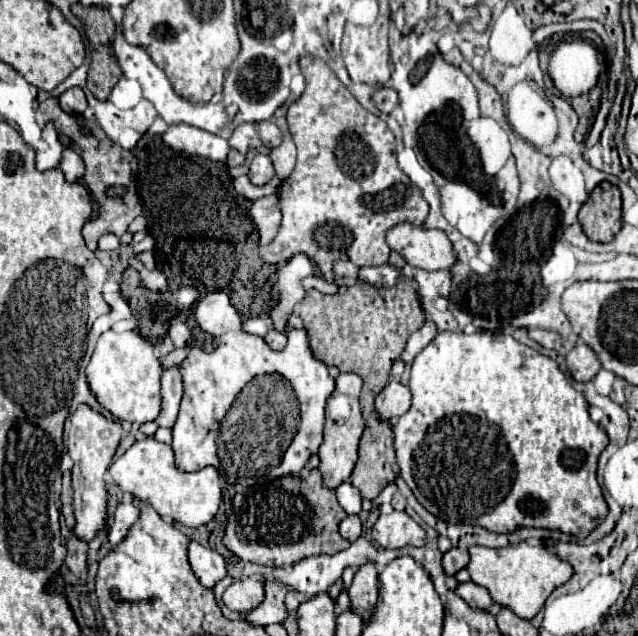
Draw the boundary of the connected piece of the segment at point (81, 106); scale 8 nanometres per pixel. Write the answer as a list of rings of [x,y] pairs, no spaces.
[[[69,88],[59,98],[59,104],[67,114],[83,114],[87,110],[87,98],[81,88]]]

